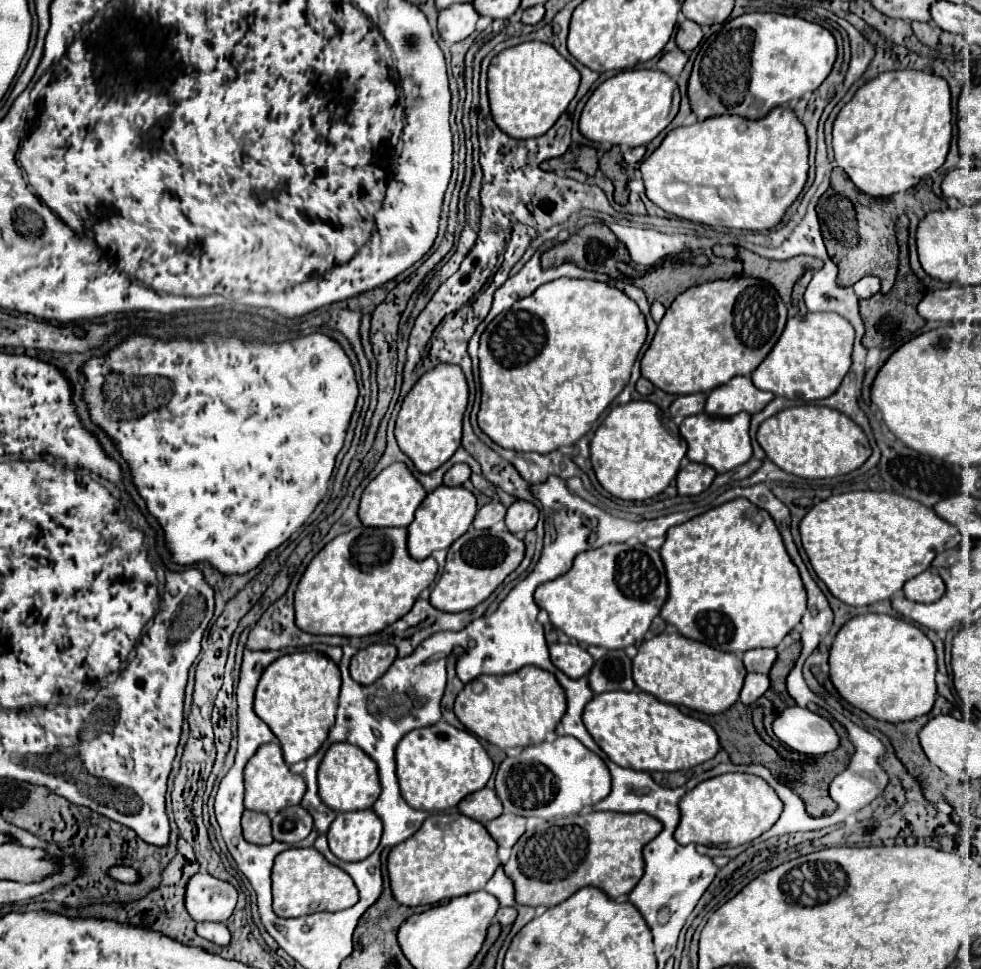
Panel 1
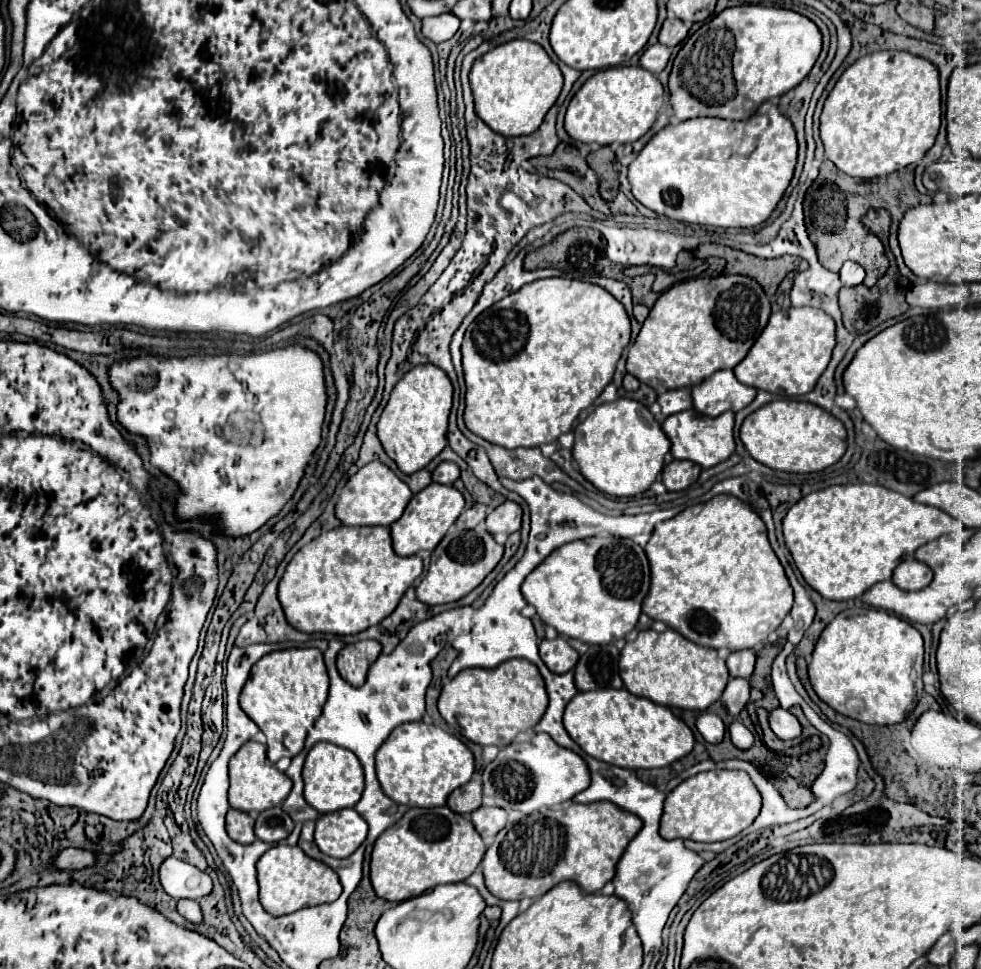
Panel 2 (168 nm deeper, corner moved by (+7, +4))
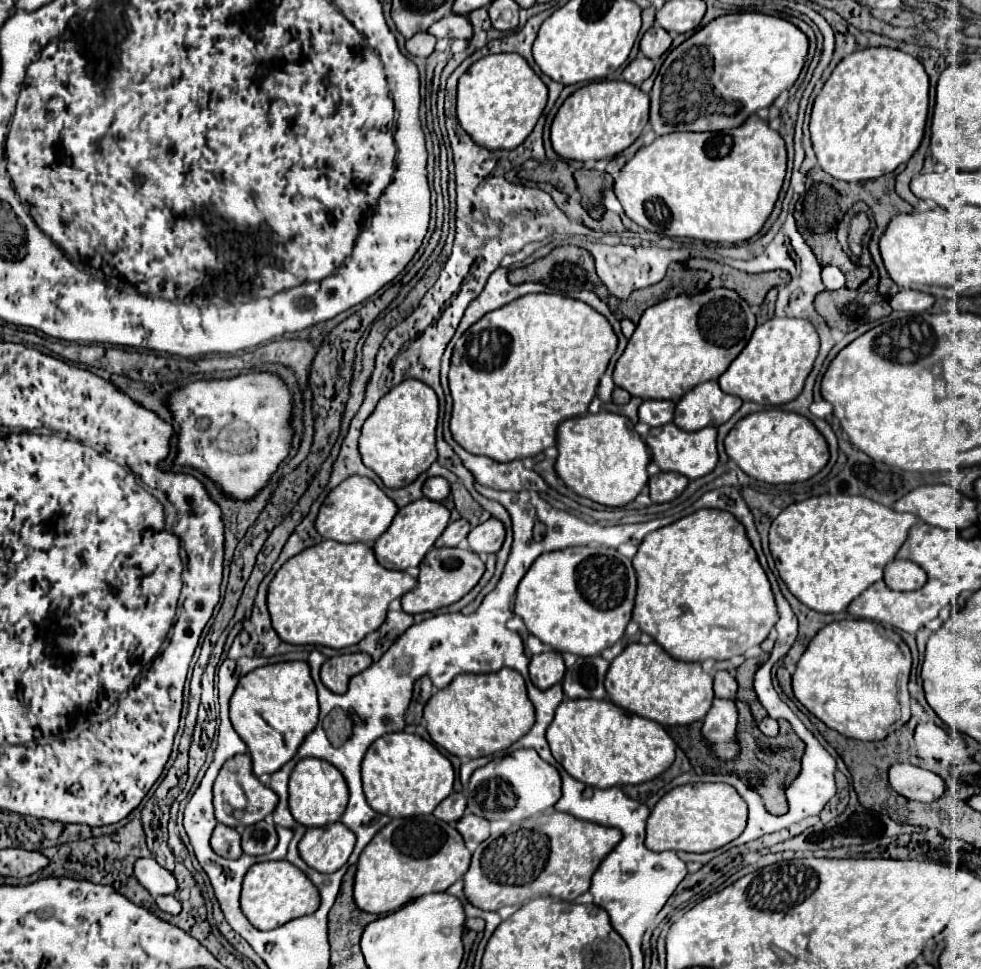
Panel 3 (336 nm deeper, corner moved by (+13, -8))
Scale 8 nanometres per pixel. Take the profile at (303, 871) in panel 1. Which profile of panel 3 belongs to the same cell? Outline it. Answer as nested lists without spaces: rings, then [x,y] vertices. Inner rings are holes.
[[[279,860],[279,862],[257,862],[253,864],[245,878],[241,888],[241,910],[247,916],[247,920],[259,928],[259,930],[273,930],[277,926],[283,926],[285,922],[311,914],[319,908],[319,892],[313,886],[313,882],[291,862]]]

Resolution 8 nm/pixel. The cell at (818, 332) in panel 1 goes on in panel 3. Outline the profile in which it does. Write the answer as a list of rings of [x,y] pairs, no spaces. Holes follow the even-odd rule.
[[[771,318],[753,330],[753,336],[749,338],[743,352],[729,364],[727,372],[723,372],[717,382],[727,394],[739,396],[741,400],[751,400],[761,406],[781,406],[795,400],[801,394],[805,378],[809,376],[813,362],[817,358],[817,352],[819,352],[819,336],[811,322],[799,318]]]

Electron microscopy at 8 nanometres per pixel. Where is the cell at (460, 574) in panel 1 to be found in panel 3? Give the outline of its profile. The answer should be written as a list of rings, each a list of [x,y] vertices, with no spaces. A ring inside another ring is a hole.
[[[431,548],[423,562],[419,564],[419,578],[413,590],[409,590],[401,598],[401,608],[407,614],[421,614],[421,612],[433,612],[439,608],[445,608],[459,598],[463,598],[483,576],[485,564],[479,560],[477,554],[471,550],[461,548]]]

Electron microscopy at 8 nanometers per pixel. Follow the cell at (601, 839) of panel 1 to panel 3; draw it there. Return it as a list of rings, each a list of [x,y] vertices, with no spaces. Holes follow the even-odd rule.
[[[547,812],[541,816],[531,816],[521,822],[511,824],[501,834],[491,834],[483,840],[471,856],[471,866],[463,876],[465,898],[479,910],[497,910],[499,906],[521,906],[535,896],[551,896],[557,900],[575,900],[579,894],[587,892],[591,886],[591,874],[597,870],[599,860],[609,854],[621,840],[617,828],[607,828],[587,820],[579,820],[565,812]]]

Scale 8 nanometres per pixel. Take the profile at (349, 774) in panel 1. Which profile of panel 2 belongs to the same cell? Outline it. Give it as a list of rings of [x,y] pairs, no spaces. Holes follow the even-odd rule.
[[[331,742],[315,744],[305,760],[303,766],[303,780],[305,780],[305,800],[321,814],[335,812],[341,808],[353,808],[363,794],[363,768],[355,754],[347,748],[335,746]]]

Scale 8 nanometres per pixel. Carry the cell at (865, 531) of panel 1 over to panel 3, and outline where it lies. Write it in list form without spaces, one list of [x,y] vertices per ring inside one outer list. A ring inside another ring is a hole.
[[[823,494],[787,506],[773,520],[769,528],[769,550],[781,580],[787,584],[789,592],[797,600],[801,600],[811,610],[835,614],[835,612],[843,612],[853,598],[857,598],[863,590],[867,590],[871,584],[883,578],[885,564],[895,558],[899,544],[907,540],[907,530],[911,524],[915,524],[913,514],[895,512],[863,496]]]

